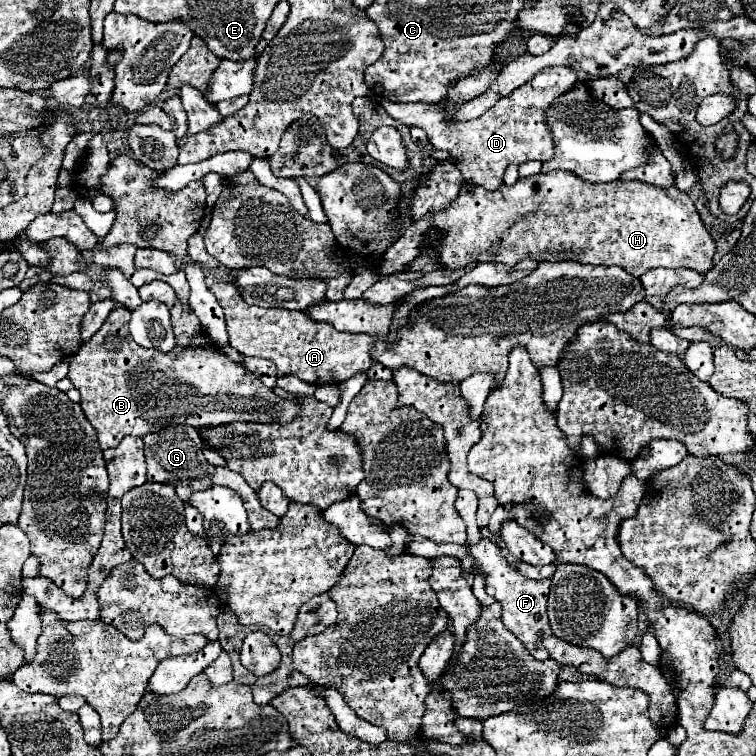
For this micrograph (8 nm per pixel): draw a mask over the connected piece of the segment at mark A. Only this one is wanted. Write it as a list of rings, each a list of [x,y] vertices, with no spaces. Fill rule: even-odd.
[[[218,281],[210,285],[210,291],[224,307],[230,345],[242,355],[274,361],[278,377],[296,375],[298,379],[312,385],[332,385],[372,367],[370,343],[374,343],[374,339],[370,339],[368,335],[340,333],[326,321],[310,319],[306,311],[262,309],[258,305],[248,305],[234,281]]]

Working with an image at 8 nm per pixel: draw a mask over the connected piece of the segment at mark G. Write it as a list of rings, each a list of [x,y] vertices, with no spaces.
[[[170,425],[166,429],[160,429],[156,433],[148,433],[144,435],[144,455],[146,455],[146,463],[148,463],[148,481],[156,481],[156,483],[170,483],[176,489],[176,495],[182,499],[184,509],[186,509],[186,527],[194,533],[200,535],[208,541],[210,549],[214,555],[218,555],[220,551],[220,541],[214,541],[210,537],[206,537],[204,527],[202,527],[202,519],[200,517],[192,517],[196,513],[196,509],[190,503],[190,495],[196,491],[208,491],[212,487],[212,477],[216,467],[210,465],[204,455],[202,455],[202,443],[200,437],[190,435],[192,427],[186,425]]]

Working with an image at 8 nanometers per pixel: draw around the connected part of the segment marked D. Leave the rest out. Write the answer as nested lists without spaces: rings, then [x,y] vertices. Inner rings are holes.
[[[552,67],[538,75],[534,75],[528,83],[514,89],[508,97],[498,99],[494,107],[490,107],[478,119],[460,125],[448,125],[444,119],[444,105],[424,105],[424,103],[392,103],[382,99],[382,107],[386,113],[400,121],[402,125],[418,125],[426,131],[430,143],[436,149],[448,151],[454,165],[460,169],[462,177],[474,185],[480,185],[488,191],[494,191],[502,185],[502,175],[508,165],[524,163],[524,161],[548,161],[554,155],[554,141],[550,129],[544,123],[544,111],[552,103],[554,97],[574,87],[578,75],[572,67]]]

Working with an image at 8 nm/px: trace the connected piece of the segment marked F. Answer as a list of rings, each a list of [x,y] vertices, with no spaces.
[[[482,537],[476,545],[466,545],[466,549],[468,549],[468,555],[474,559],[474,567],[468,571],[468,575],[470,577],[476,577],[476,575],[488,577],[488,581],[484,581],[486,593],[490,593],[502,605],[502,621],[506,623],[506,627],[526,645],[526,649],[534,655],[534,659],[546,661],[550,655],[548,655],[548,651],[544,651],[542,641],[552,635],[552,627],[550,627],[548,615],[546,615],[550,579],[532,581],[532,579],[524,577],[516,567],[512,567],[506,561],[500,545],[490,539]]]

